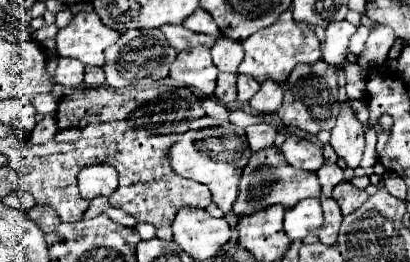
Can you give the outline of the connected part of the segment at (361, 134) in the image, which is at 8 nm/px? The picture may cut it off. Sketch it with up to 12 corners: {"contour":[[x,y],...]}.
{"contour":[[349,98],[341,102],[329,144],[349,168],[365,150],[365,130]]}

